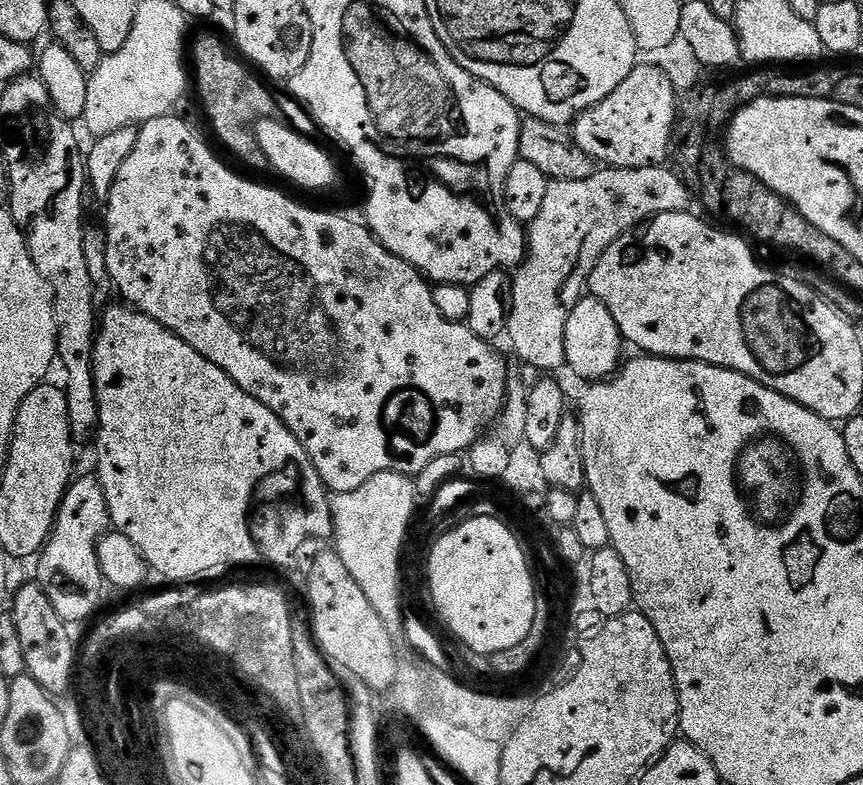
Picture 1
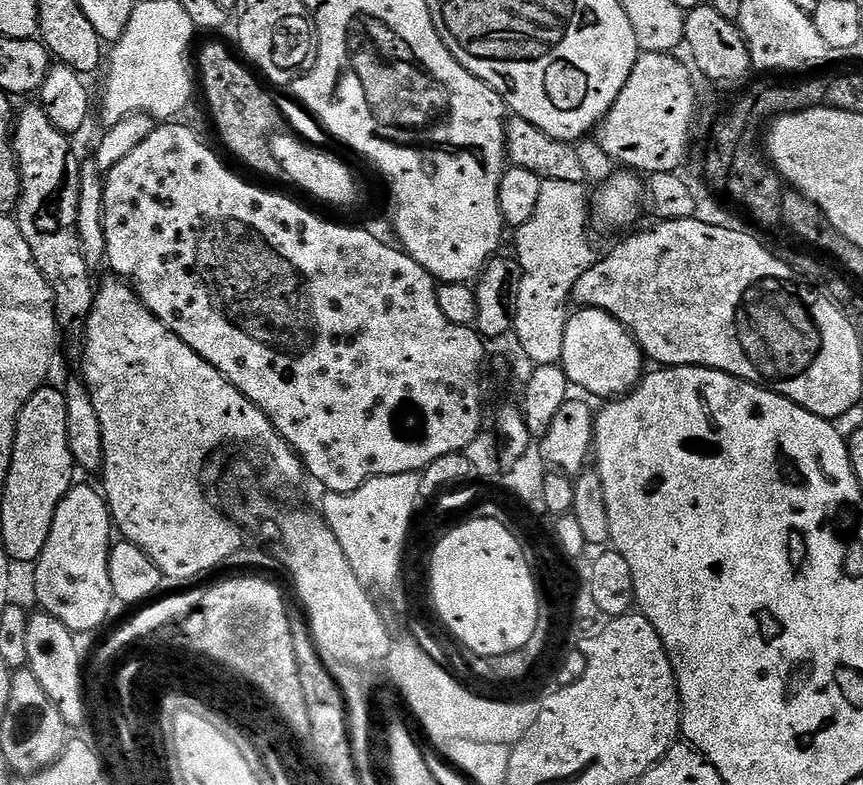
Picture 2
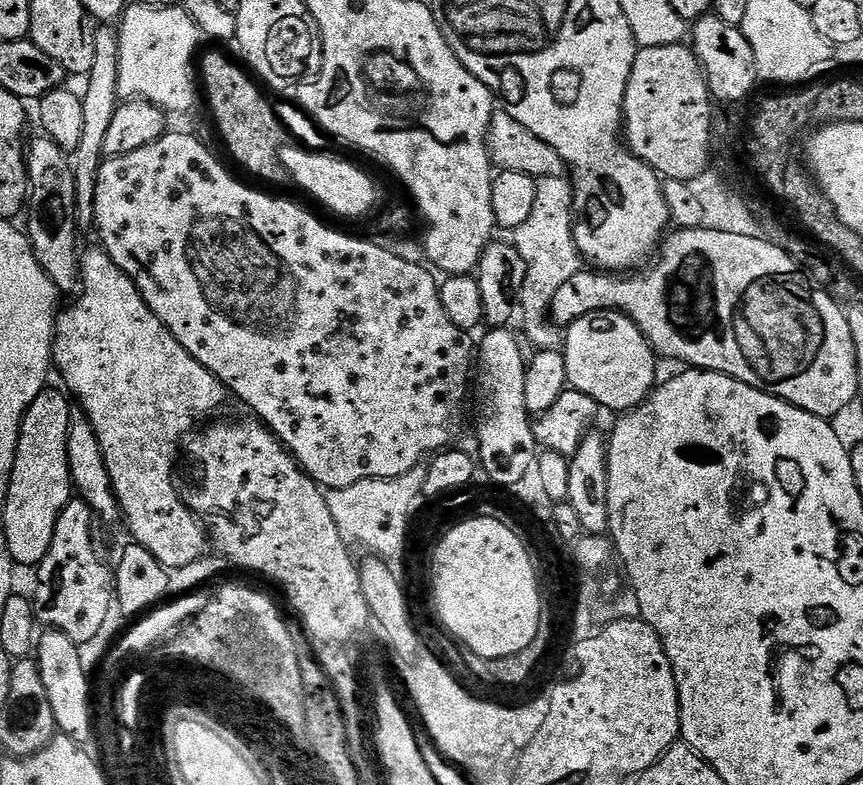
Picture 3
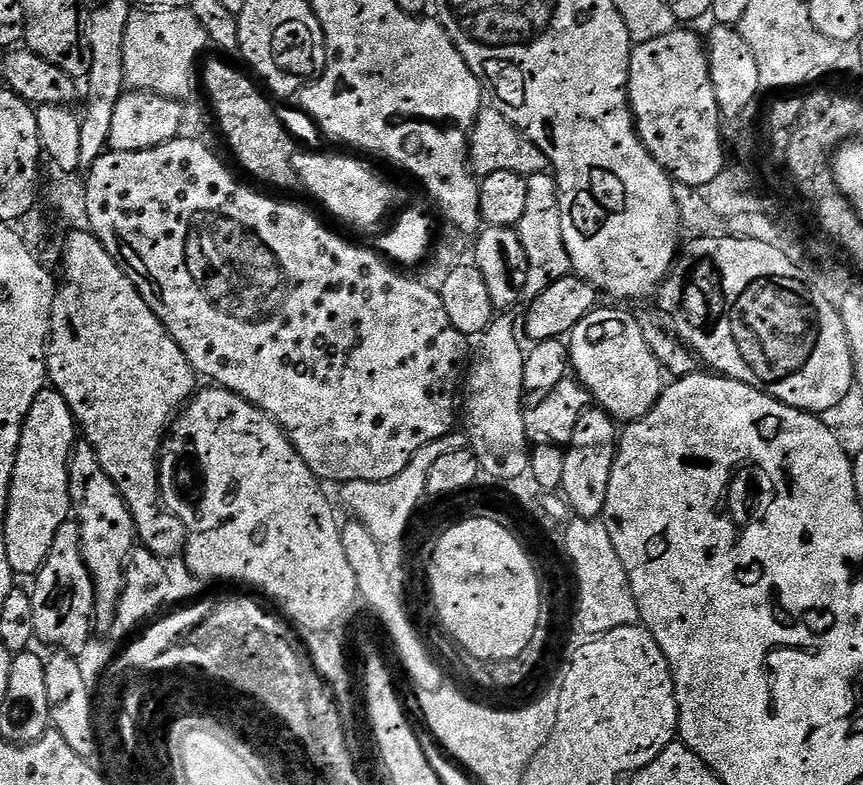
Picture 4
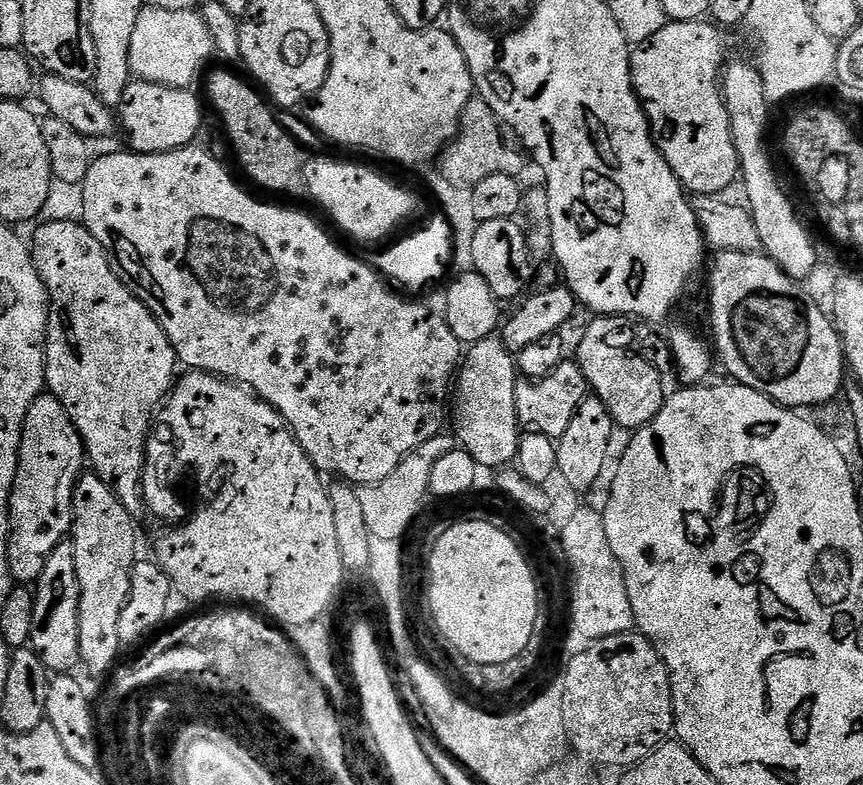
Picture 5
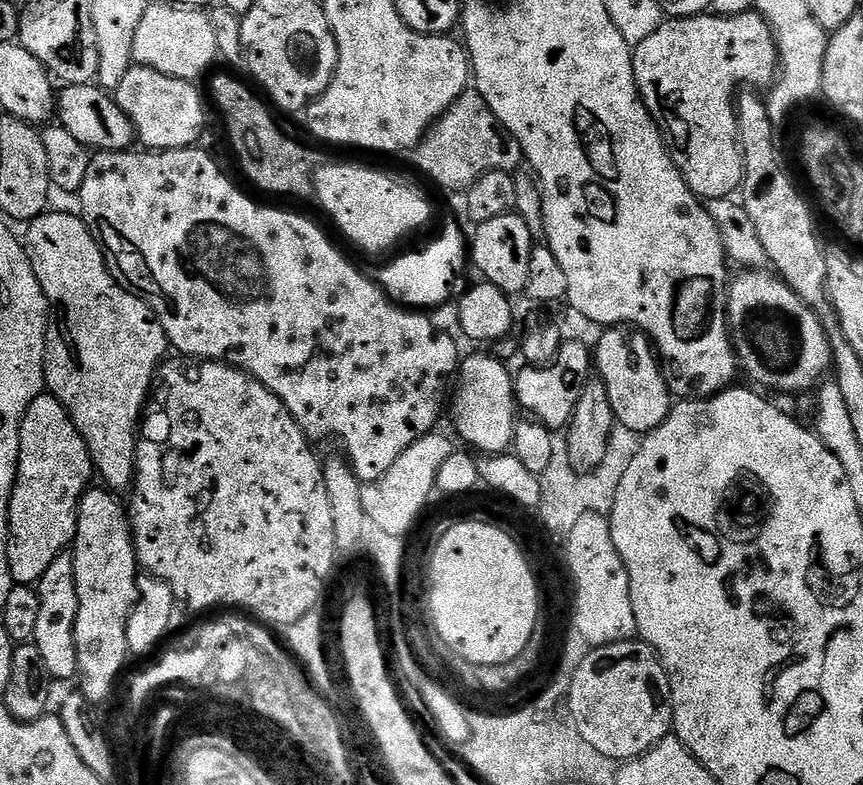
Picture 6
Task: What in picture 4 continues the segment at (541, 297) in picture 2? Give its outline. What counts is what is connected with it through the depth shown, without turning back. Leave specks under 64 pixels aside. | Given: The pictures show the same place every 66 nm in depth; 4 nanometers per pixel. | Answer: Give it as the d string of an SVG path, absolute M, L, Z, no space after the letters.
M539 172L526 178L527 194L525 213L516 229L523 249L526 250L528 272L524 296L527 299L538 294L560 277L569 275L571 264L562 242L560 196L557 194L556 177L548 172Z

